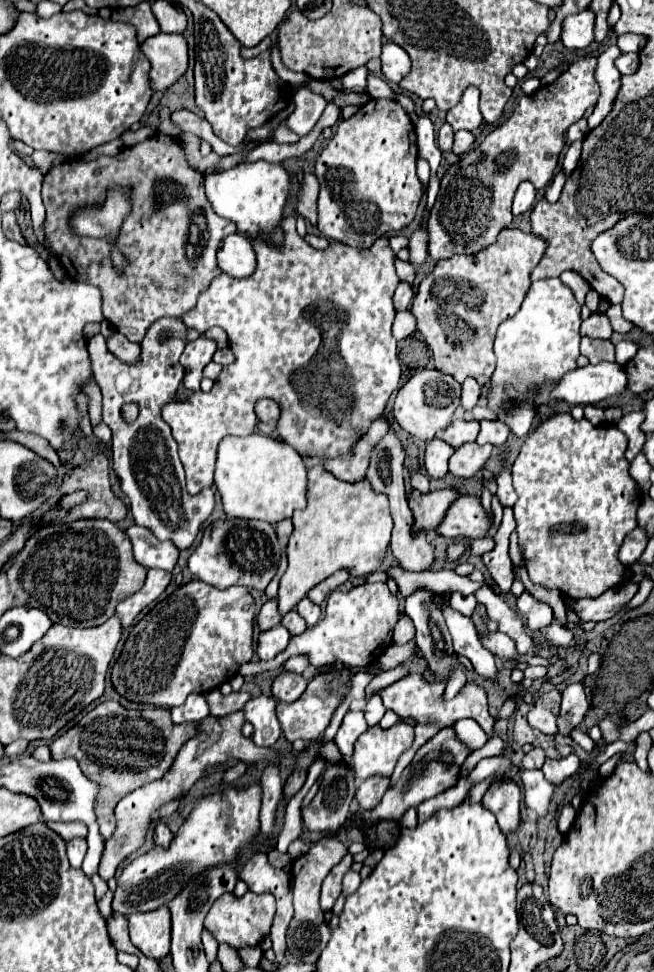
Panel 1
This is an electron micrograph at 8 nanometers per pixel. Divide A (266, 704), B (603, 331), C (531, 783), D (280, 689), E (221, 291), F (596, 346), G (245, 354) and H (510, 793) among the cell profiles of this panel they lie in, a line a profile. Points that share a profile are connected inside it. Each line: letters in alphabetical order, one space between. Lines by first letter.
A
B
C
D
E G
F
H

